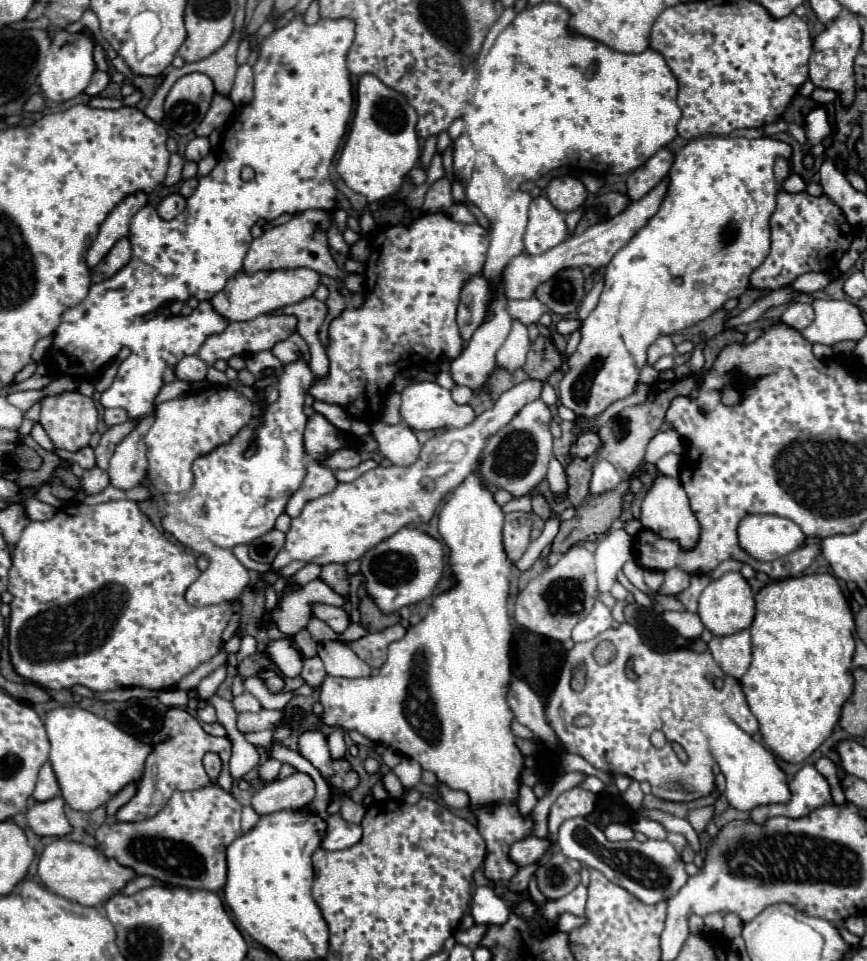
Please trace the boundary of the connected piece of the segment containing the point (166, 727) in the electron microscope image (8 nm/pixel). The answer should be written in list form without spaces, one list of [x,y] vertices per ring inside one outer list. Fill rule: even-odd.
[[[170,708],[164,716],[164,724],[162,728],[156,732],[154,740],[152,740],[152,752],[146,758],[146,770],[144,770],[144,778],[138,784],[136,796],[118,810],[116,818],[122,822],[142,822],[146,818],[152,818],[154,814],[158,814],[166,802],[170,800],[170,796],[176,790],[198,790],[204,786],[210,786],[210,778],[204,770],[202,758],[206,752],[216,752],[222,762],[224,768],[218,776],[218,786],[226,792],[230,792],[232,788],[232,776],[228,770],[228,760],[230,760],[230,740],[228,738],[218,738],[218,736],[210,736],[202,730],[202,724],[198,722],[198,718],[194,718],[192,714],[188,714],[182,708]]]

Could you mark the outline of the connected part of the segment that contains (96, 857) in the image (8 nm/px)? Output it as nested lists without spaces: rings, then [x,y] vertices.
[[[56,840],[44,848],[38,862],[38,876],[48,890],[68,900],[76,900],[82,906],[100,906],[104,900],[122,892],[128,882],[138,878],[134,870],[122,866],[114,858],[106,858],[96,848],[68,840]]]

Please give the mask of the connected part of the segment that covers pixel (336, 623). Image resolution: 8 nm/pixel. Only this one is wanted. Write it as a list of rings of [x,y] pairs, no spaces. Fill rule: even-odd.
[[[314,604],[312,614],[320,620],[324,620],[334,632],[342,634],[348,626],[350,626],[350,616],[344,608],[336,608],[336,606],[326,606],[326,604]]]

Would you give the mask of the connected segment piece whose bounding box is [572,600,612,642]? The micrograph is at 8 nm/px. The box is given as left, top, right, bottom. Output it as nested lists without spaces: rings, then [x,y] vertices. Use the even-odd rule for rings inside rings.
[[[600,600],[594,604],[592,612],[574,628],[572,632],[572,640],[574,642],[586,642],[596,638],[600,632],[608,630],[612,626],[612,616],[610,616],[610,608],[606,608]]]

